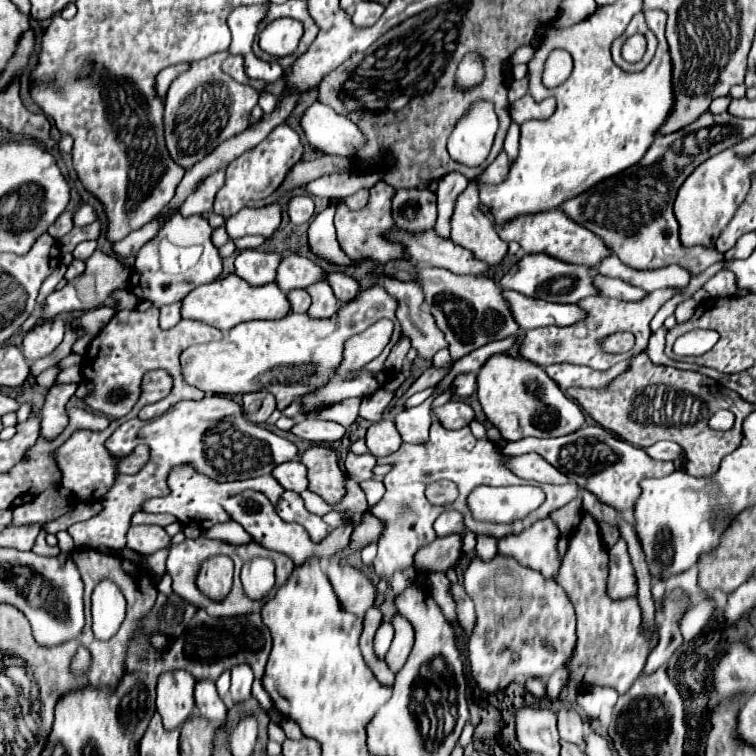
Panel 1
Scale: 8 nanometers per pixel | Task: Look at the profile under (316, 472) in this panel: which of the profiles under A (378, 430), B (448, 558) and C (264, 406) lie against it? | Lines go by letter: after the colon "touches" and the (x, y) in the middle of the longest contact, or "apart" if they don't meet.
A: apart
B: apart
C: apart

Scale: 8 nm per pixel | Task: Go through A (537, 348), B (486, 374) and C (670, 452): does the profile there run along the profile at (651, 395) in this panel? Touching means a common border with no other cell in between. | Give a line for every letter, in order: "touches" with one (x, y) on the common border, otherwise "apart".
A: touches (637, 354)
B: touches (576, 402)
C: touches (669, 441)

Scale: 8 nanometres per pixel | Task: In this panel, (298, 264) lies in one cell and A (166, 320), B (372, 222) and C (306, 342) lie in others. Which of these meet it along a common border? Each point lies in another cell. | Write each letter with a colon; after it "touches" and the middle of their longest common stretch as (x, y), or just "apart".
A: apart
B: apart
C: apart

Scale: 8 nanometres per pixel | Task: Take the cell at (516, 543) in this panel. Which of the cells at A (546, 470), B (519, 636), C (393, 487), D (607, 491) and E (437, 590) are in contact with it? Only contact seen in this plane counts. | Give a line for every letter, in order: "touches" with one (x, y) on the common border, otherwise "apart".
A: apart
B: touches (516, 561)
C: touches (524, 529)
D: apart
E: apart

